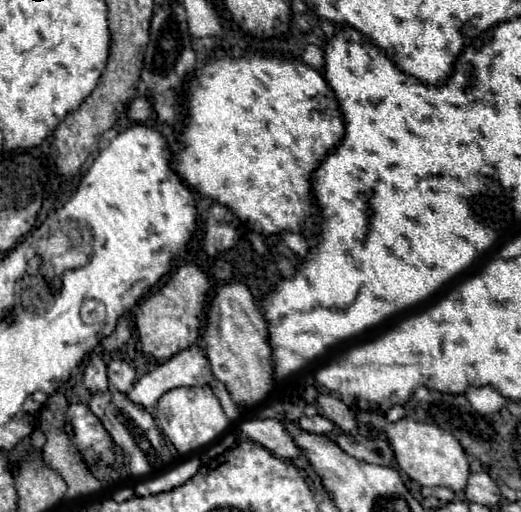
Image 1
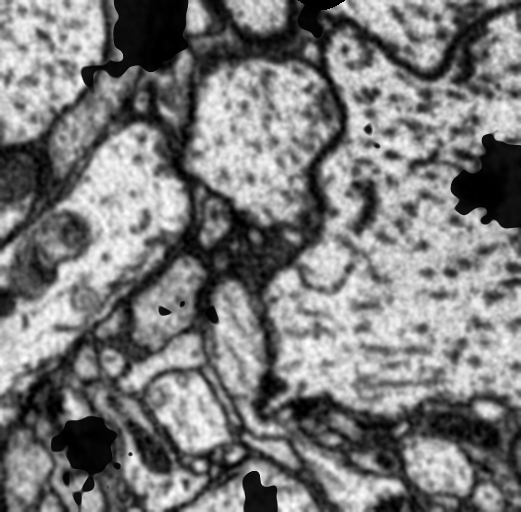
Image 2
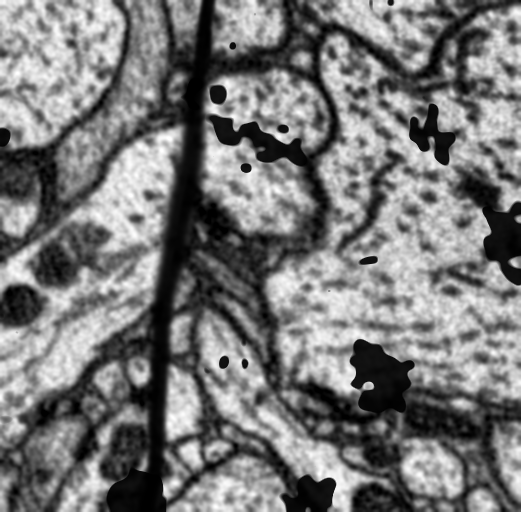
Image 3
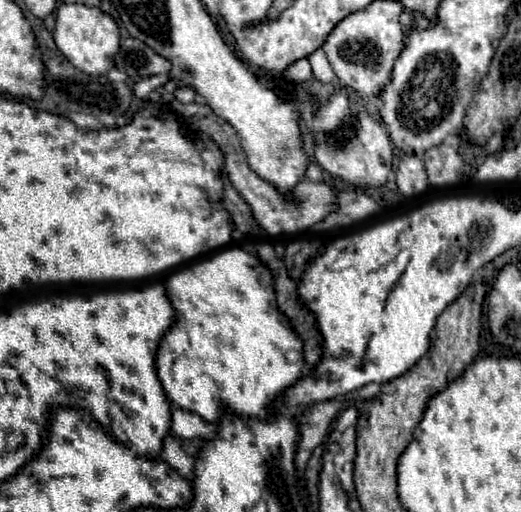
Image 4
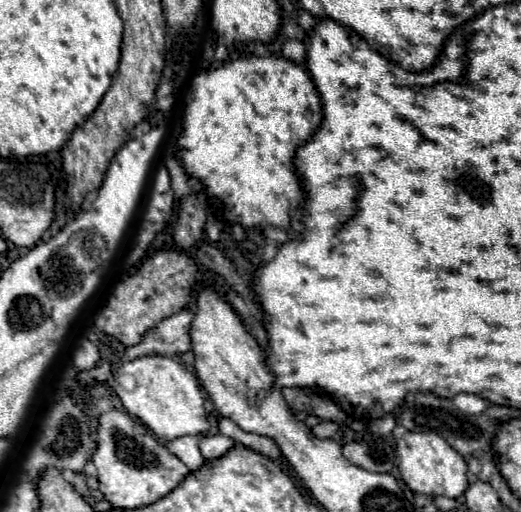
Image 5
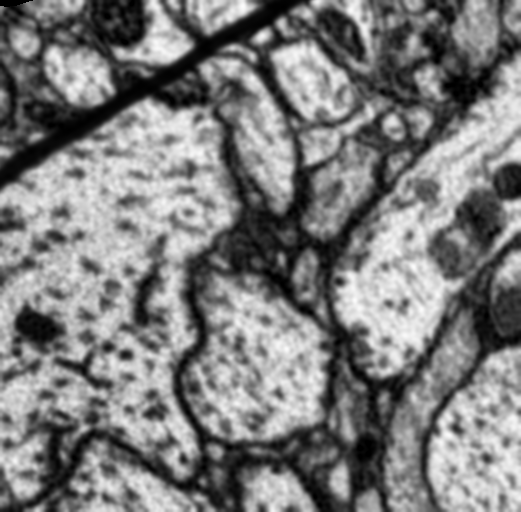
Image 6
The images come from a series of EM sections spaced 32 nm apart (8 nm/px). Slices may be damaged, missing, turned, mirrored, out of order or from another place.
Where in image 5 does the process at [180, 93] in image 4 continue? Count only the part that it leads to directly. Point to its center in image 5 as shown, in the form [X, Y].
[327, 429]

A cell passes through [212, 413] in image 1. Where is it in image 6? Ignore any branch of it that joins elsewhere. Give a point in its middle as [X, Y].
[314, 88]

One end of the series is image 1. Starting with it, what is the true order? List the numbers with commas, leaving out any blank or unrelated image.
1, 2, 6, 5, 3, 4

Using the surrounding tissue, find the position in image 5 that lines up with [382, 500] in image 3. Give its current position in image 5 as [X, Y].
[386, 498]

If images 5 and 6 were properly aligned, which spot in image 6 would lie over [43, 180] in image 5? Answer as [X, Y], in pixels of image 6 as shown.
[500, 319]

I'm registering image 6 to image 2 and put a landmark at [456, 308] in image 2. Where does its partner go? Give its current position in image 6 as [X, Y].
[50, 196]

